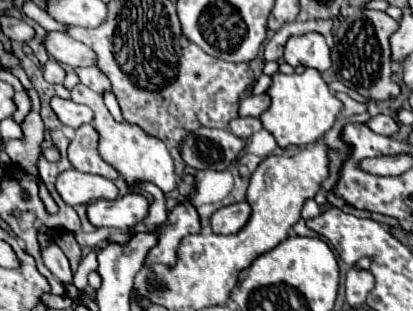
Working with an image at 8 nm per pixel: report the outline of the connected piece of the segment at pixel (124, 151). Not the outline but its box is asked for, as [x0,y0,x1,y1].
[72,84,178,194]

